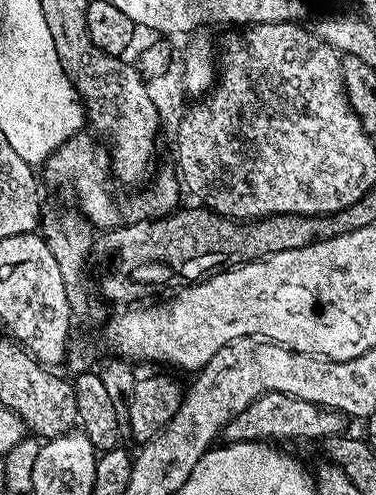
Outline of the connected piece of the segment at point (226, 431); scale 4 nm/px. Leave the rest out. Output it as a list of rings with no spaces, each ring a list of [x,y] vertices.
[[[270,392],[269,394],[263,394],[258,400],[254,400],[254,404],[242,408],[242,412],[238,412],[238,416],[234,416],[224,426],[222,436],[230,444],[276,440],[272,438],[320,438],[320,440],[327,440],[345,433],[344,422],[346,423],[345,415],[341,414],[338,410],[330,410],[317,403],[307,402],[306,400],[295,398],[282,392]]]

